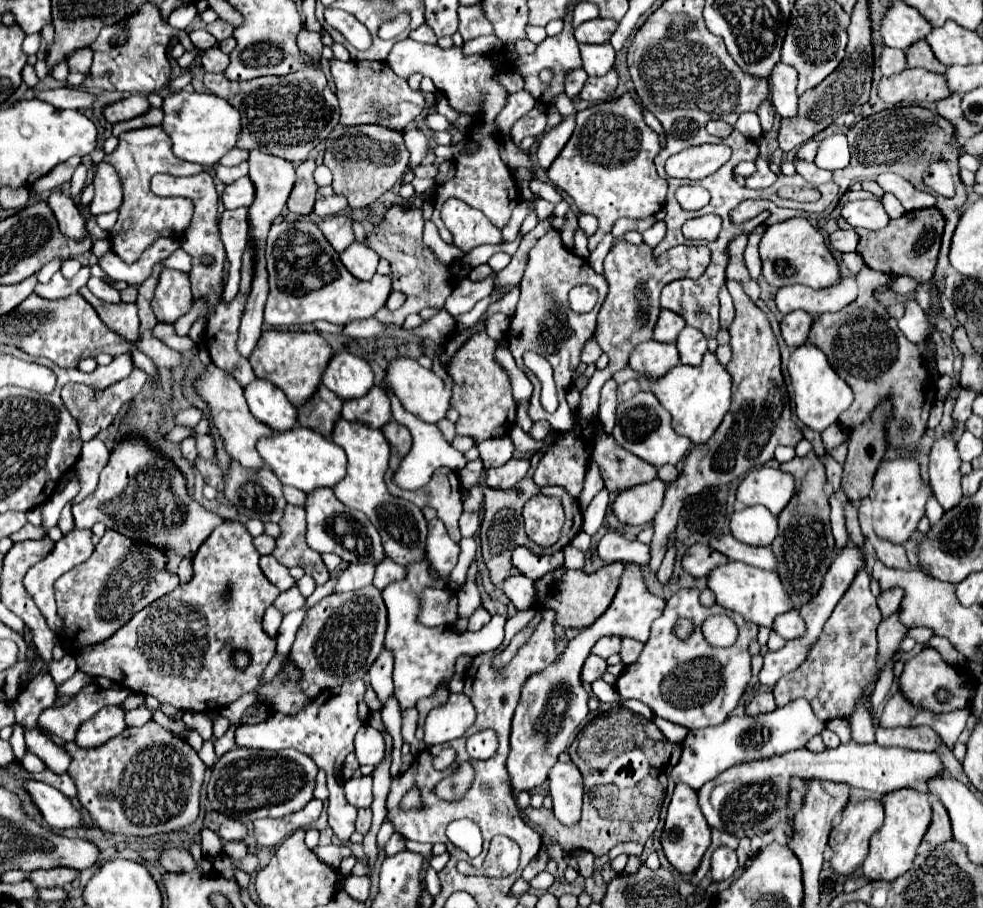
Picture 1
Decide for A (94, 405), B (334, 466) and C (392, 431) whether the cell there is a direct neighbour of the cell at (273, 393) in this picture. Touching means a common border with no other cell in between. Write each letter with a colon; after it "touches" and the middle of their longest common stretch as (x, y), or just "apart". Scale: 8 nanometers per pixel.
A: apart
B: touches (286, 430)
C: apart

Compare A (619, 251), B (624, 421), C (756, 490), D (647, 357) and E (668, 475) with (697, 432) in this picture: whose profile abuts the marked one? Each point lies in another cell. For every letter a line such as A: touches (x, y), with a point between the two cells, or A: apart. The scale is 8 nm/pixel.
A: touches (620, 369)
B: touches (669, 415)
C: apart
D: touches (650, 375)
E: apart

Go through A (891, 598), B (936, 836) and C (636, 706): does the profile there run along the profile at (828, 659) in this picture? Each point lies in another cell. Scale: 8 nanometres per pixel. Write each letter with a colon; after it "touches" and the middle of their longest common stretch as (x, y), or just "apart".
A: touches (878, 606)
B: apart
C: apart

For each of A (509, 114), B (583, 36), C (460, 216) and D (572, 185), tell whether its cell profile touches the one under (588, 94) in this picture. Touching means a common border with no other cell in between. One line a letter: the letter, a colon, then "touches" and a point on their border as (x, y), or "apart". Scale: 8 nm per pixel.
A: apart
B: apart
C: apart
D: touches (603, 101)

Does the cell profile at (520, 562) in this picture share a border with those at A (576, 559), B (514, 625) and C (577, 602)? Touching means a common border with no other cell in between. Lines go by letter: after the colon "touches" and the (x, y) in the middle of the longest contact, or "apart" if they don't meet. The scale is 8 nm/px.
A: touches (563, 557)
B: apart
C: touches (549, 572)

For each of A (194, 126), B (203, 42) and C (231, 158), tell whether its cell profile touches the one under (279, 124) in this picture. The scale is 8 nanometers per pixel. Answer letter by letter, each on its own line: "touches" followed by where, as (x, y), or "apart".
A: touches (232, 106)
B: apart
C: touches (241, 148)

